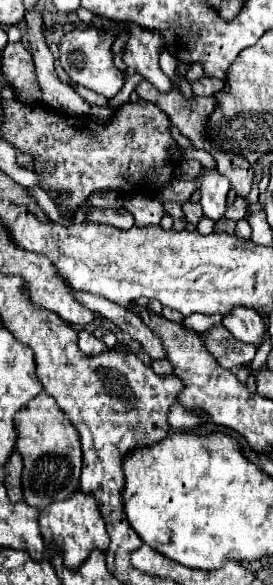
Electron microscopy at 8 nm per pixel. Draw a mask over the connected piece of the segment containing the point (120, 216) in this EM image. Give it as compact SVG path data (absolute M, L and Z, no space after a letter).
M92 208L88 218L92 222L102 222L102 224L112 224L118 230L130 230L130 226L134 226L134 216L126 210L126 208L114 208L114 210L98 210Z

